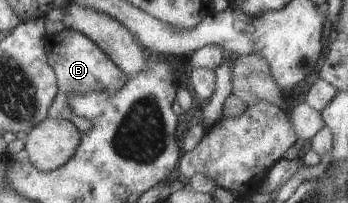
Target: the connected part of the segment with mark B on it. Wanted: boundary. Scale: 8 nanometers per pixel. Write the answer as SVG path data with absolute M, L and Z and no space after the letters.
M65 28L55 35L48 36L46 42L50 64L54 66L59 84L58 96L54 104L51 104L50 117L71 120L81 133L89 132L93 128L91 126L93 122L72 112L69 100L71 92L85 93L91 90L117 92L129 82L127 74L87 34Z

